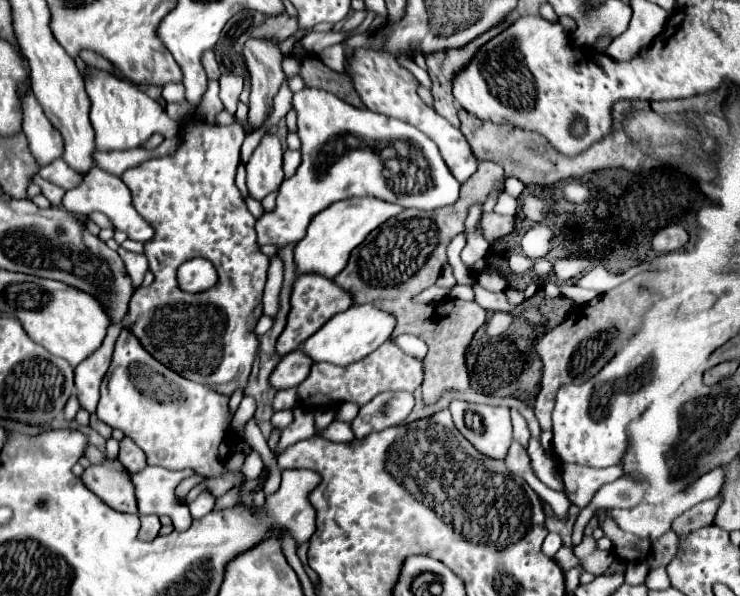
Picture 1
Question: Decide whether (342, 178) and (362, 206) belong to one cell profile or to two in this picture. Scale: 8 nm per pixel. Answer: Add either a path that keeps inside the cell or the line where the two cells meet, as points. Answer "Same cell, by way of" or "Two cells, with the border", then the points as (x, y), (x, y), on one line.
Two cells, with the border (319, 214), (327, 209), (327, 207), (333, 205), (333, 203), (344, 201), (351, 197), (371, 196), (402, 206)

